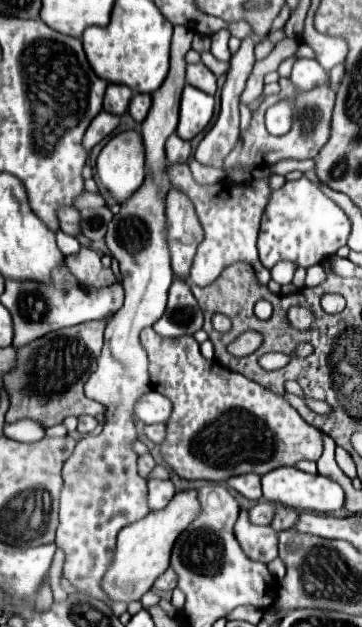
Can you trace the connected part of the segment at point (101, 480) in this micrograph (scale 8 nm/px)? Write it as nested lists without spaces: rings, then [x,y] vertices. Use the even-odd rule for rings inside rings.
[[[145,176],[141,188],[121,202],[121,212],[109,222],[105,244],[119,262],[125,304],[107,322],[105,346],[97,370],[85,384],[85,396],[105,406],[105,424],[99,436],[79,440],[63,466],[61,524],[57,528],[55,544],[65,552],[63,576],[71,586],[91,598],[109,602],[101,588],[101,580],[111,566],[115,538],[121,528],[149,514],[147,480],[137,474],[137,454],[133,452],[133,442],[137,440],[133,422],[135,404],[151,392],[147,372],[149,360],[139,342],[139,332],[145,326],[153,326],[163,316],[167,290],[173,282],[167,248],[165,200],[159,196],[159,182],[155,182],[153,176]]]

